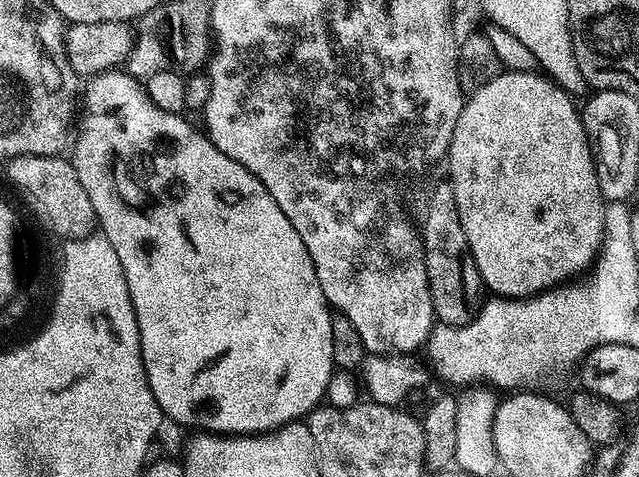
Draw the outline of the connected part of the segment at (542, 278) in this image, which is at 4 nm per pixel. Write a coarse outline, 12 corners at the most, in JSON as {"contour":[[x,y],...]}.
{"contour":[[502,72],[446,155],[481,283],[579,279],[605,201],[573,95]]}

